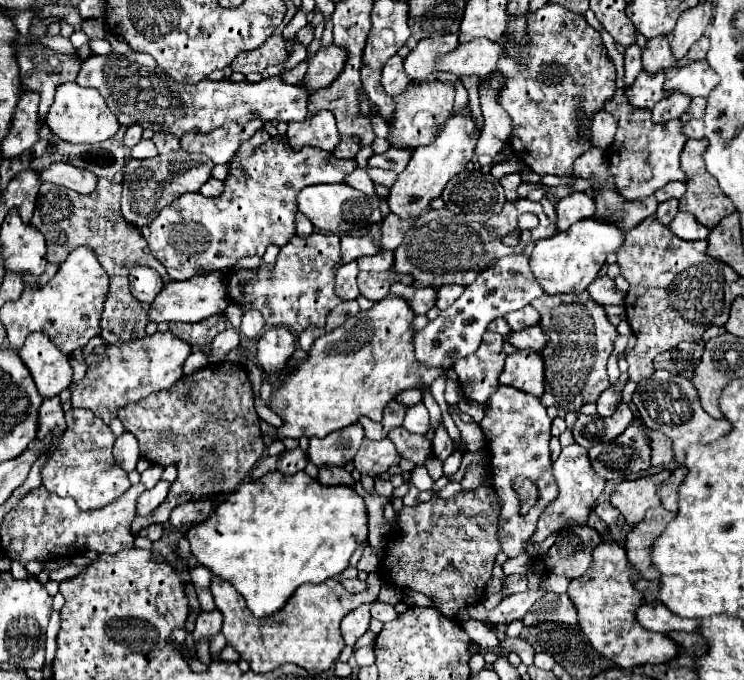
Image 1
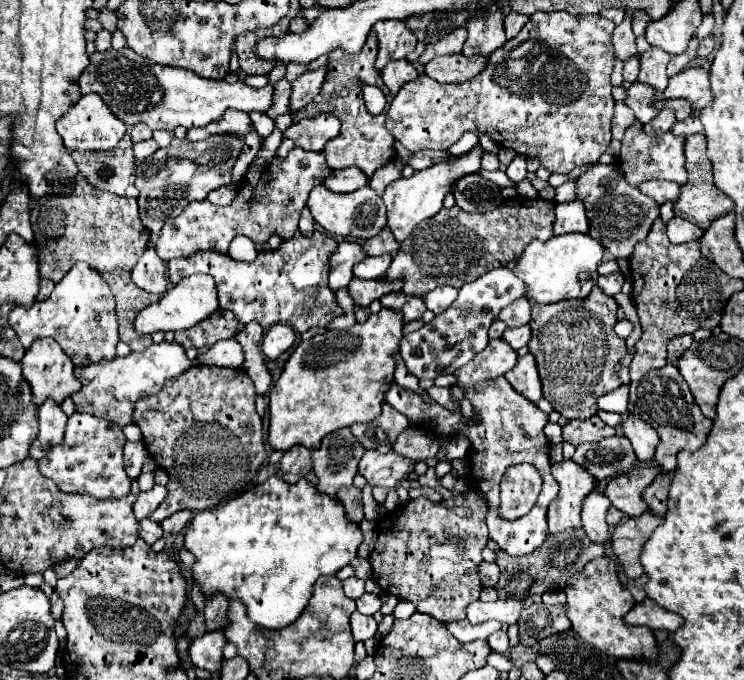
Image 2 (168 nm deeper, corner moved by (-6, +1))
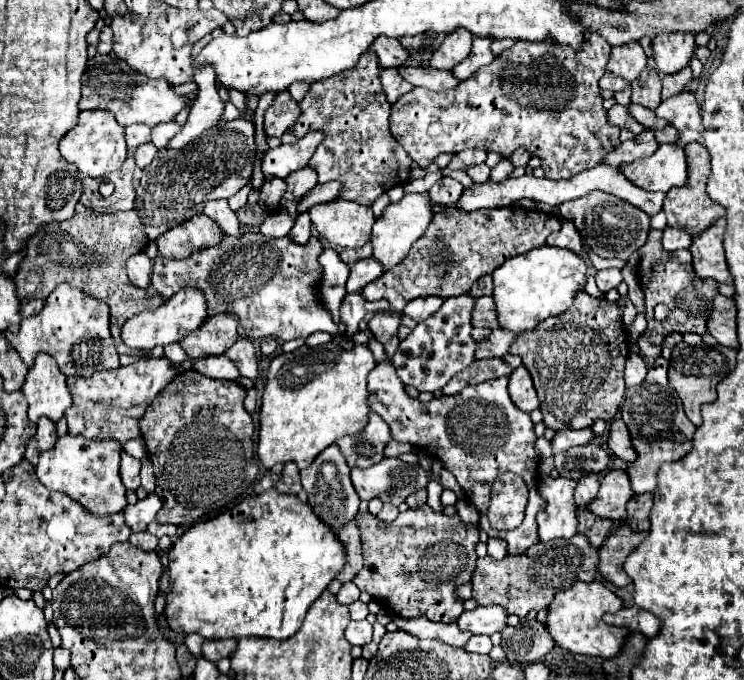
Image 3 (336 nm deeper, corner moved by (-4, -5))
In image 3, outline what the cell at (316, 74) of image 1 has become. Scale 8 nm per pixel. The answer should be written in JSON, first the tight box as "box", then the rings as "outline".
{"box":[264,90,300,136],"outline":[[[288,90],[280,92],[264,114],[264,132],[268,136],[282,136],[300,118],[300,114],[300,102],[296,102]]]}

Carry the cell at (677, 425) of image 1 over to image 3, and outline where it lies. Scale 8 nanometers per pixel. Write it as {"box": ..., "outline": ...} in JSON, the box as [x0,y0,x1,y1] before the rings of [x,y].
{"box":[620,358,696,494],"outline":[[[658,358],[654,368],[648,370],[644,382],[626,390],[626,396],[620,408],[620,414],[630,428],[630,436],[638,452],[638,460],[628,468],[632,490],[636,494],[652,492],[658,486],[658,468],[664,462],[680,460],[692,450],[692,438],[694,438],[696,426],[684,414],[682,400],[678,398],[674,388],[670,388],[668,384],[670,384],[668,360]]]}

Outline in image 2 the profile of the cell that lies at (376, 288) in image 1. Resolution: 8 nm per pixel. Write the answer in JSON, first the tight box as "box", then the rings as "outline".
{"box":[348,278,402,308],"outline":[[[352,278],[352,282],[348,284],[348,292],[350,292],[350,296],[352,296],[352,300],[354,300],[356,306],[368,308],[374,300],[380,300],[384,294],[398,292],[400,286],[402,286],[400,280],[386,282],[384,278],[376,278],[376,280]]]}

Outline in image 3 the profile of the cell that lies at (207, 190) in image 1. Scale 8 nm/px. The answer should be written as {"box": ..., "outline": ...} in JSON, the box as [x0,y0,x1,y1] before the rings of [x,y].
{"box":[204,200,240,234],"outline":[[[210,200],[204,206],[204,214],[210,216],[218,226],[222,226],[222,230],[226,230],[226,234],[240,234],[240,222],[236,218],[236,212],[230,210],[228,200]]]}

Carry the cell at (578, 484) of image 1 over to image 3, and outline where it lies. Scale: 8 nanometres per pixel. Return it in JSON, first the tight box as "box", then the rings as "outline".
{"box":[538,478,578,542],"outline":[[[540,478],[538,490],[548,500],[548,506],[538,514],[538,536],[542,542],[554,538],[570,538],[576,534],[576,504],[574,490],[578,482],[570,478]]]}

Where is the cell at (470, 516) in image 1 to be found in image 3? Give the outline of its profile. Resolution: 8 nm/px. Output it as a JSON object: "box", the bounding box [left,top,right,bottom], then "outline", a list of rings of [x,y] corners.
{"box":[354,504,478,622],"outline":[[[428,504],[408,508],[388,526],[370,516],[370,512],[358,514],[356,520],[362,532],[364,568],[354,578],[354,584],[396,616],[426,616],[430,622],[456,622],[464,612],[464,602],[458,600],[456,590],[468,584],[476,570],[478,526],[464,524],[458,514],[446,516],[434,512]]]}

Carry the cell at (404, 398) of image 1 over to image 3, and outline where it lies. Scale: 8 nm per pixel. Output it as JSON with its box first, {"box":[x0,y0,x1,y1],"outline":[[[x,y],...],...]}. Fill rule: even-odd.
{"box":[368,364,546,558],"outline":[[[378,364],[368,374],[372,412],[378,412],[388,422],[394,440],[410,442],[422,450],[428,450],[434,458],[442,460],[446,470],[450,470],[456,476],[462,490],[468,494],[466,498],[480,512],[478,526],[490,536],[488,556],[492,558],[506,556],[506,550],[510,556],[522,556],[530,546],[534,546],[538,542],[536,514],[546,508],[546,500],[538,492],[540,456],[534,450],[534,442],[536,442],[534,422],[530,420],[530,414],[514,406],[506,386],[508,386],[506,376],[494,378],[494,380],[486,380],[476,386],[466,386],[462,392],[452,394],[452,396],[432,398],[430,402],[424,404],[406,394],[402,380],[396,376],[390,364]],[[504,414],[506,414],[506,444],[504,444]],[[460,446],[466,446],[466,448],[460,448]],[[506,470],[516,472],[526,480],[530,498],[528,498],[524,524],[510,532],[498,532],[490,528],[486,512],[490,504],[492,484]],[[502,540],[506,544],[502,544]]]}

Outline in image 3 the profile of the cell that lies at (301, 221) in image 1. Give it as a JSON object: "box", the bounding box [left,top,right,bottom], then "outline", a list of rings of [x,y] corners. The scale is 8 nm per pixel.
{"box":[289,213,312,244],"outline":[[[308,213],[300,214],[289,236],[296,244],[306,244],[311,237],[312,223]]]}

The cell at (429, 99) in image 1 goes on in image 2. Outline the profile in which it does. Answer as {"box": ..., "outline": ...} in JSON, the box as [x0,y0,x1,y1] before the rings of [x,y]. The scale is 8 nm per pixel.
{"box":[386,12,614,174],"outline":[[[536,12],[536,14],[530,16],[530,20],[524,24],[524,28],[520,30],[520,34],[514,40],[508,40],[504,46],[500,46],[500,50],[496,50],[488,56],[486,70],[482,70],[476,78],[472,78],[464,84],[438,84],[436,80],[428,78],[426,74],[420,74],[416,80],[402,86],[402,90],[394,96],[394,100],[392,100],[392,104],[386,112],[386,128],[390,130],[394,140],[398,140],[410,152],[418,152],[418,150],[426,150],[426,148],[428,150],[448,150],[456,140],[462,138],[464,132],[474,132],[476,136],[488,134],[502,148],[514,150],[518,154],[540,158],[542,166],[552,174],[568,174],[576,166],[596,164],[598,158],[606,152],[606,148],[612,140],[612,132],[610,132],[610,118],[614,114],[614,100],[612,100],[612,94],[610,94],[612,92],[610,74],[612,74],[612,66],[614,66],[612,42],[610,42],[612,40],[612,30],[614,30],[614,22],[608,20],[608,18],[602,18],[602,16],[572,16],[568,12]]]}

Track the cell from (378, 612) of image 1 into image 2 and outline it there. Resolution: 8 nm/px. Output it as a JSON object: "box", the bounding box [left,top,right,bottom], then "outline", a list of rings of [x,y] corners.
{"box":[356,594,380,614],"outline":[[[364,594],[364,596],[360,596],[358,600],[356,600],[356,610],[360,612],[360,614],[376,614],[378,610],[380,610],[380,598],[376,596],[376,594]]]}

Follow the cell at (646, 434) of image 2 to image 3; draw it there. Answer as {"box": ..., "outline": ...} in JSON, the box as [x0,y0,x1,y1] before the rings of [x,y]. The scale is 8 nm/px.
{"box":[608,418,638,462],"outline":[[[616,418],[610,424],[610,436],[608,436],[608,446],[614,452],[614,456],[626,460],[626,462],[634,462],[638,458],[638,452],[634,450],[634,444],[630,440],[630,432],[628,426],[622,418]]]}

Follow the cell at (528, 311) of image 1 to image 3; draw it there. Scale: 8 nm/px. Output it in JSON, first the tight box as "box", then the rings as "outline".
{"box":[474,296,498,330],"outline":[[[482,296],[474,308],[474,328],[488,328],[488,330],[498,330],[498,314],[496,314],[496,304],[492,296]]]}

